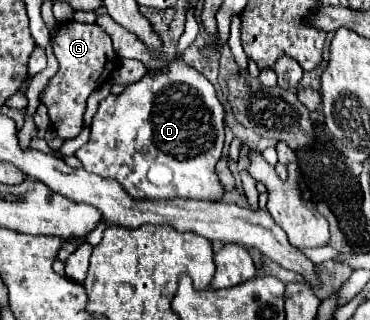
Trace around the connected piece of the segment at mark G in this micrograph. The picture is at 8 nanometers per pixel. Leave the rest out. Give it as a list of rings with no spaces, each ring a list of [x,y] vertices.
[[[65,22],[55,32],[53,52],[59,60],[59,72],[49,80],[43,104],[47,106],[49,118],[57,130],[61,140],[75,138],[83,130],[83,114],[87,108],[89,94],[109,80],[109,70],[113,60],[117,60],[115,50],[111,46],[111,36],[99,28],[97,24],[81,24],[81,22]]]

